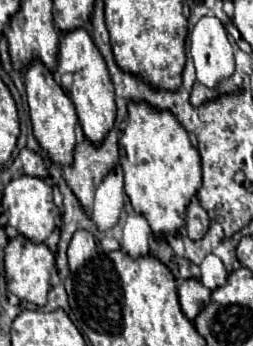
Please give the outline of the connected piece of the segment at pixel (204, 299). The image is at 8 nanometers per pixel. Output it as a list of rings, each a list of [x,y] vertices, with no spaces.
[[[194,278],[178,284],[178,298],[182,312],[190,322],[202,312],[202,308],[206,308],[206,304],[210,304],[210,292],[206,292],[206,288]]]

